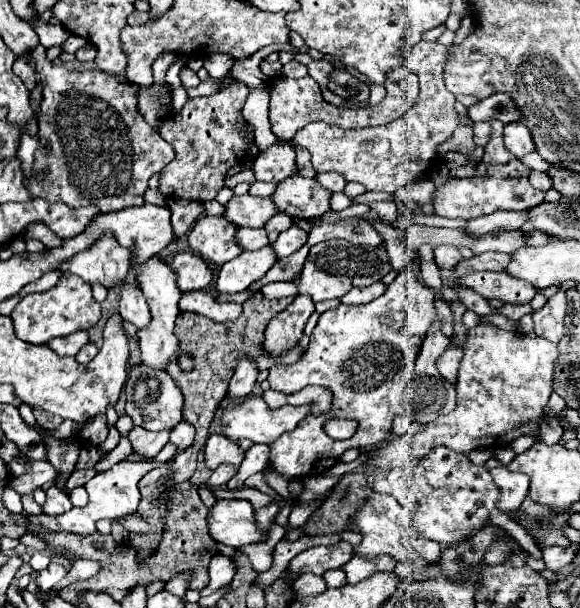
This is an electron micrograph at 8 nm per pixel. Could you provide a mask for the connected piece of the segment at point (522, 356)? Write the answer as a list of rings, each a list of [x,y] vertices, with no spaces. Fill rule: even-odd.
[[[478,324],[476,328],[468,330],[468,338],[462,350],[464,356],[460,360],[460,370],[456,378],[456,392],[458,392],[456,408],[450,414],[438,416],[434,422],[424,424],[422,430],[416,434],[404,434],[390,442],[374,446],[372,450],[368,450],[368,458],[364,460],[362,468],[368,470],[390,470],[396,466],[414,468],[414,464],[418,464],[418,460],[426,456],[426,452],[430,452],[430,448],[434,448],[436,444],[446,444],[446,448],[454,448],[454,452],[468,454],[476,448],[494,446],[498,442],[510,444],[518,436],[530,436],[536,442],[540,442],[540,424],[544,420],[544,408],[552,394],[552,382],[554,382],[552,376],[556,360],[560,356],[558,346],[540,336],[526,336],[522,332],[506,332],[496,326]]]

